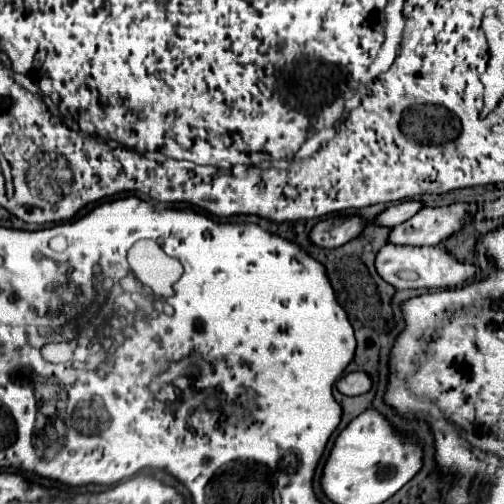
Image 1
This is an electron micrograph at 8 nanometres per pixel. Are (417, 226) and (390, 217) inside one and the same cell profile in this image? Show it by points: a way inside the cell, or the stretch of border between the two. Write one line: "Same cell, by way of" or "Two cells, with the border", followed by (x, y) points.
Two cells, with the border (392, 229), (415, 216), (424, 207)

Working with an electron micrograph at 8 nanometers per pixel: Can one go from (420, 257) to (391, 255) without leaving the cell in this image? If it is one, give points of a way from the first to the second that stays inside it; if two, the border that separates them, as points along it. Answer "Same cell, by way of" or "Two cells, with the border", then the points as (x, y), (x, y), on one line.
Same cell, by way of (406, 256)

